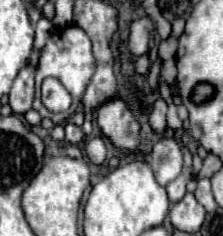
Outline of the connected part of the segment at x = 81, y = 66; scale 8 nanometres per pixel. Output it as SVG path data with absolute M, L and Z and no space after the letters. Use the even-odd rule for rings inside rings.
M72 24L72 26L66 26L66 28L56 28L56 30L50 34L50 38L48 38L48 42L46 42L46 46L44 46L42 54L40 54L40 62L38 62L38 70L36 70L36 98L34 98L34 110L38 110L42 118L50 118L50 120L54 120L56 124L62 124L68 116L74 114L76 106L80 104L82 94L84 94L84 90L86 90L86 86L88 86L92 74L94 74L94 68L96 68L96 62L94 62L92 44L90 44L90 38L86 36L86 32L84 32L80 26L74 26L74 24ZM48 76L58 78L58 80L64 84L64 88L70 92L70 96L72 96L72 106L70 106L68 112L52 114L50 110L44 108L44 104L42 104L42 100L40 100L40 84L42 84L42 80L48 78Z

